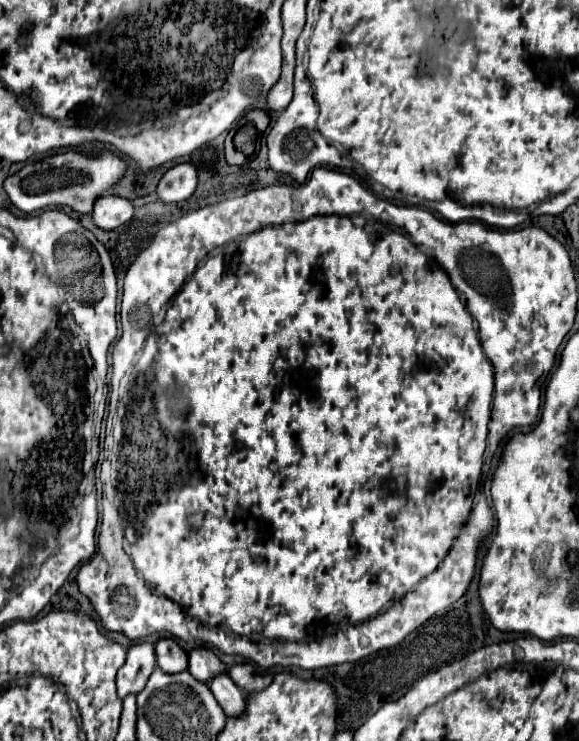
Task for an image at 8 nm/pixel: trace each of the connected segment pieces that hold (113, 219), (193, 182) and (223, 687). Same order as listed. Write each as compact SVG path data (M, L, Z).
M106 195L94 203L92 219L100 229L112 231L120 227L122 223L130 221L132 215L134 215L134 207L128 199L118 197L118 195Z
M180 163L168 169L160 179L158 197L166 203L186 201L196 191L196 185L198 185L196 167L190 163Z
M226 673L220 677L214 677L212 683L208 683L208 685L228 717L232 717L232 719L242 717L242 711L246 709L246 695L234 685L234 681Z

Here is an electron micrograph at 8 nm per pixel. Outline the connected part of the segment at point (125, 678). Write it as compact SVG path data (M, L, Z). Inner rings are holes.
M138 643L130 647L126 655L126 663L118 671L118 679L116 679L118 697L124 699L130 693L138 695L144 689L154 667L156 667L156 655L152 643Z

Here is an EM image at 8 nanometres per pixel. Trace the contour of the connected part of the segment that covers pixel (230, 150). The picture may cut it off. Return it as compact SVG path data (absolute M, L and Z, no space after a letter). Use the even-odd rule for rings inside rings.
M232 133L228 135L228 139L226 139L226 159L228 159L228 163L230 165L244 165L246 161L248 161L248 155L246 153L242 153L242 151L238 151L238 149L234 149L234 143L232 143Z

